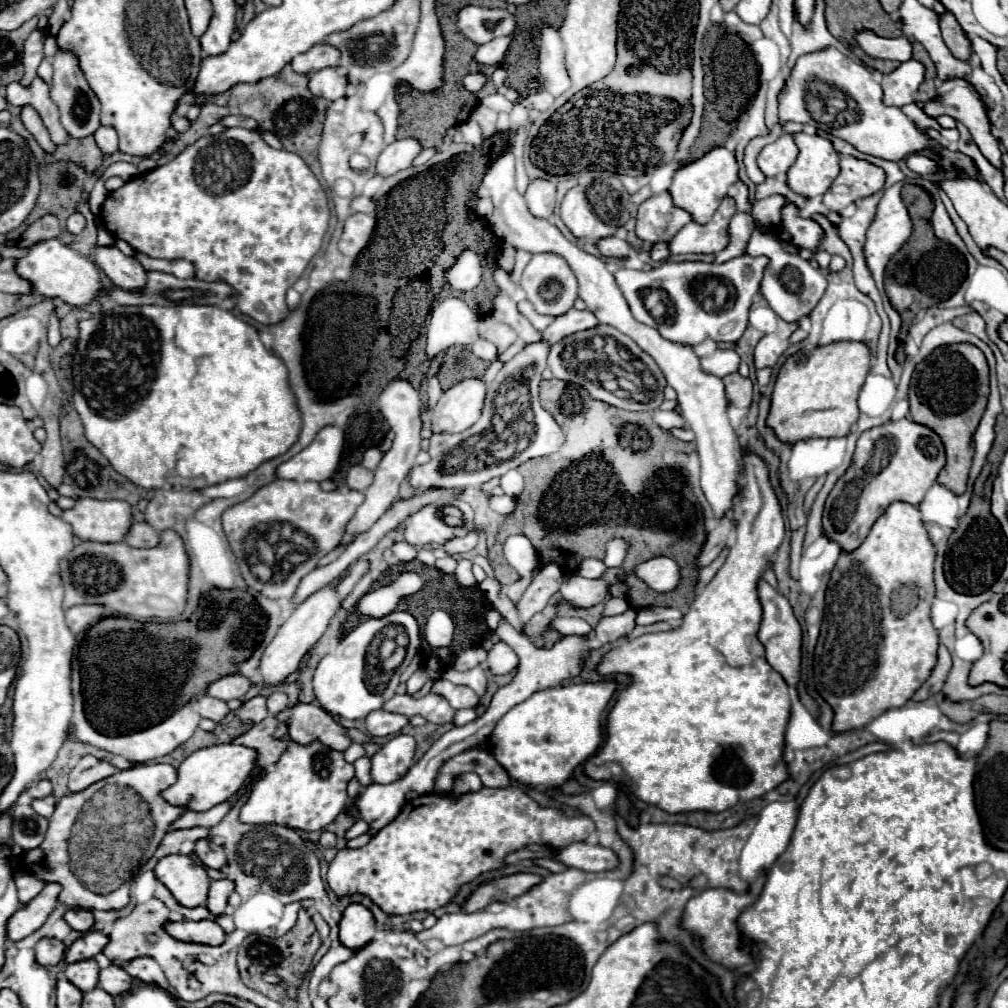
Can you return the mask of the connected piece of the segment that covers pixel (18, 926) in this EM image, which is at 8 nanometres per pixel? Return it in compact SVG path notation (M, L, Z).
M49 882L45 884L45 888L23 908L19 908L9 924L7 924L7 936L17 942L29 934L33 934L37 928L43 926L43 922L47 920L47 916L55 910L57 902L59 902L59 884L57 882Z

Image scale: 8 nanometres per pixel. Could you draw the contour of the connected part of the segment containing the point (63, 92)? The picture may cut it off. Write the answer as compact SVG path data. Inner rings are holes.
M59 50L53 56L53 86L51 86L51 98L59 106L61 112L61 124L69 132L71 138L85 138L97 132L99 128L99 100L83 80L83 74L79 72L77 60L71 52Z

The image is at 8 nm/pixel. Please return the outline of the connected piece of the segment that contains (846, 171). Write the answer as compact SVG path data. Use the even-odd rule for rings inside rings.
M841 156L841 174L825 192L823 204L833 212L841 212L849 204L883 190L885 180L887 174L881 166L855 156Z

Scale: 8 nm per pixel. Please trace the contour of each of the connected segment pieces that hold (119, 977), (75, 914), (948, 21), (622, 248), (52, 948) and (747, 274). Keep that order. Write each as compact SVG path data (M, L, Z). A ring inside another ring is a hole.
M109 964L99 972L99 986L111 996L119 996L131 988L131 976L119 964Z
M69 908L65 912L65 922L77 932L87 932L93 926L93 914L85 908Z
M945 12L941 16L941 34L943 40L947 44L947 48L951 50L951 54L959 60L969 62L971 60L971 40L967 38L967 34L963 32L963 28L959 26L959 22L955 20L955 16L951 12Z
M609 236L609 238L599 240L597 248L599 248L599 252L603 256L609 256L609 258L627 258L629 250L631 250L631 246L627 244L627 240L621 240L617 236Z
M41 938L35 946L35 958L41 966L55 966L63 960L65 944L55 938Z
M741 254L723 264L711 262L665 262L659 268L649 272L645 270L629 270L621 268L615 272L615 280L631 308L631 314L661 332L663 338L697 346L705 336L711 336L717 342L735 342L743 336L747 328L749 308L753 304L753 296L759 294L763 272L769 264L767 256L749 256ZM659 288L665 290L673 302L673 310L669 310L669 322L655 320L643 306L643 294Z

